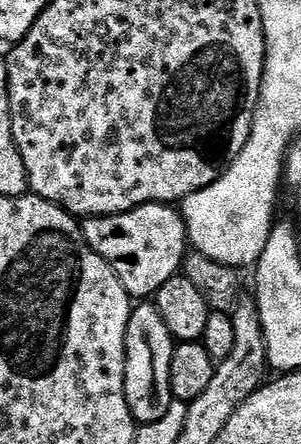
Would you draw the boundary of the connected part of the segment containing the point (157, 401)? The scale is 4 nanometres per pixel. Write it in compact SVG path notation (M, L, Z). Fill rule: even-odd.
M141 303L136 306L127 323L125 336L125 394L131 415L138 426L155 423L167 415L167 407L175 400L169 390L171 359L175 342L157 311L156 304Z

